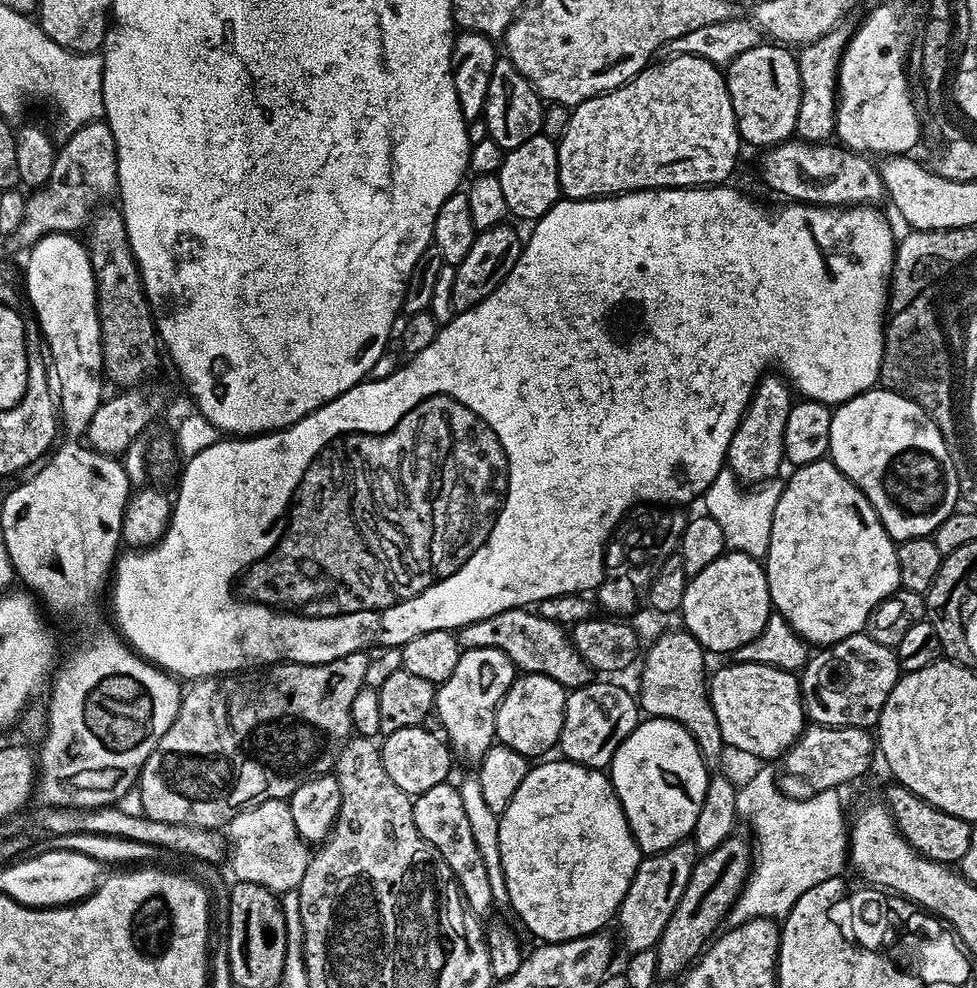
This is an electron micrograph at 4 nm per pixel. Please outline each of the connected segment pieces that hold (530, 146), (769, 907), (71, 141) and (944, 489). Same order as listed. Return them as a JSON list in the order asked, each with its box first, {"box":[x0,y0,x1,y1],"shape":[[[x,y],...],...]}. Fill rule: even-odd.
[{"box":[498,134,561,222],"shape":[[[541,134],[522,142],[522,146],[505,151],[498,175],[506,197],[506,206],[513,217],[535,222],[546,214],[546,210],[554,207],[557,200],[561,199],[556,146],[557,141]]]},{"box":[727,766,850,926],"shape":[[[760,766],[760,769],[745,782],[744,785],[740,784],[737,791],[737,817],[741,821],[748,820],[748,824],[752,827],[752,832],[756,835],[756,840],[754,839],[754,867],[751,872],[748,873],[748,880],[744,884],[743,890],[740,892],[740,897],[736,900],[736,904],[733,908],[728,911],[727,923],[729,925],[735,926],[746,922],[747,920],[753,920],[761,916],[767,920],[776,920],[777,918],[783,918],[788,915],[788,911],[794,906],[794,902],[798,902],[798,898],[802,898],[802,894],[806,894],[806,890],[810,890],[814,886],[818,886],[822,882],[827,880],[835,880],[841,874],[840,871],[844,868],[844,860],[849,859],[850,856],[850,840],[846,835],[846,816],[844,820],[844,808],[840,805],[840,795],[841,793],[834,788],[822,788],[813,791],[812,797],[809,800],[795,800],[792,796],[787,796],[782,789],[776,785],[776,776],[771,772],[771,767]]]},{"box":[10,119,117,250],"shape":[[[103,119],[88,124],[74,135],[67,137],[65,148],[56,153],[56,161],[50,170],[50,178],[45,184],[35,189],[33,196],[26,199],[26,214],[22,218],[18,230],[10,237],[11,243],[17,244],[21,250],[27,250],[44,237],[46,232],[77,231],[76,224],[87,225],[94,212],[88,209],[95,200],[117,191],[116,182],[116,147],[114,134]]]},{"box":[828,386,961,542],"shape":[[[883,386],[835,405],[828,456],[866,494],[893,542],[931,536],[961,503],[958,474],[938,426],[920,404]]]}]

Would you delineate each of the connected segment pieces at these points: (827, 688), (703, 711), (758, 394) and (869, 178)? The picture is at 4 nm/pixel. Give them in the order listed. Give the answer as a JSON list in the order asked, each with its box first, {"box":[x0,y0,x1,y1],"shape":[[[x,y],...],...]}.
[{"box":[798,634,902,729],"shape":[[[861,634],[821,647],[817,652],[820,652],[817,656],[816,653],[809,655],[798,676],[807,719],[813,724],[835,728],[854,726],[875,729],[882,706],[902,675],[895,651],[874,642],[874,638],[867,634]]]},{"box":[638,630,726,767],"shape":[[[686,630],[665,632],[650,645],[640,668],[638,703],[641,711],[649,717],[664,717],[683,725],[699,744],[705,764],[715,767],[726,745],[712,706],[705,649]]]},{"box":[727,374,793,485],"shape":[[[765,374],[756,383],[752,400],[738,422],[738,430],[734,430],[734,438],[730,438],[728,447],[727,467],[739,478],[741,485],[761,484],[764,480],[775,480],[781,475],[780,464],[785,463],[786,418],[790,418],[793,403],[793,389],[783,375]]]},{"box":[760,138,885,208],"shape":[[[799,138],[785,140],[763,153],[764,161],[760,164],[760,172],[764,180],[788,202],[801,204],[818,204],[826,208],[843,208],[845,206],[876,206],[885,199],[884,183],[880,177],[880,169],[871,164],[867,155],[851,152],[850,149],[837,146],[835,143],[808,143]]]}]

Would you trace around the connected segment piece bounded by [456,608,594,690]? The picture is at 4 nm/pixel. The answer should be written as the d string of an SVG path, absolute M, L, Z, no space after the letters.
M528 608L502 610L502 614L470 622L456 632L456 640L461 649L502 650L521 673L537 672L546 678L554 678L554 682L558 682L566 690L581 688L583 684L591 684L594 680L593 670L583 660L582 655L578 654L565 625L550 622Z

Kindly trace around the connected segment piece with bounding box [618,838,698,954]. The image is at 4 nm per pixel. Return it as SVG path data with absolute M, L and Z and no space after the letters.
M692 838L670 846L670 850L654 852L641 859L638 870L626 890L626 898L622 898L618 913L625 953L655 949L656 943L662 938L662 930L666 930L666 922L670 922L670 914L674 914L690 882L697 859L698 851Z

